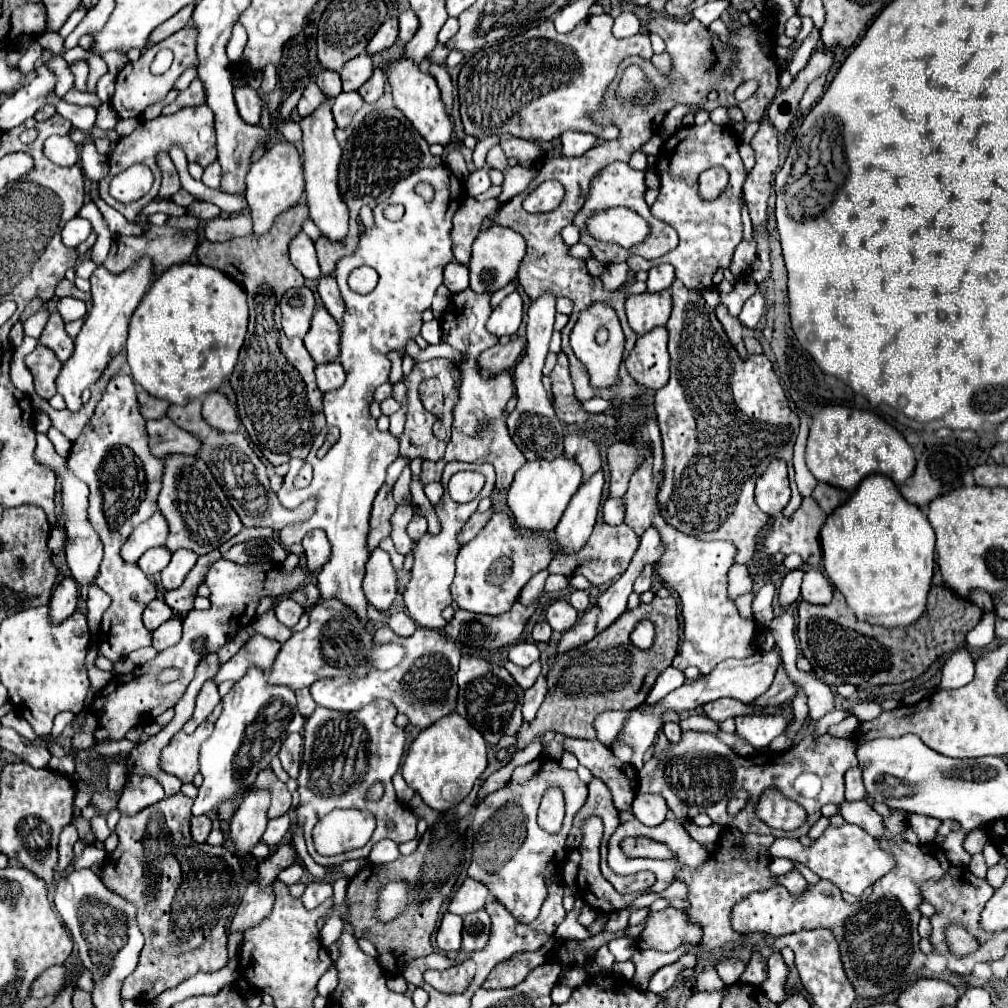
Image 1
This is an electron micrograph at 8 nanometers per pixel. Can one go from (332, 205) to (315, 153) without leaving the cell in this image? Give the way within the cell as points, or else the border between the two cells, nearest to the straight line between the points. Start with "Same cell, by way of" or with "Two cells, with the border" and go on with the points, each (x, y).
Same cell, by way of (320, 181)

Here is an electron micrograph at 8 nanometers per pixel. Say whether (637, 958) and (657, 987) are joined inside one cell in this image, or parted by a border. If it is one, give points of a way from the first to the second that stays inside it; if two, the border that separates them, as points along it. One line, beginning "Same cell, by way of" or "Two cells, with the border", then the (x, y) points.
Two cells, with the border (647, 990), (650, 977), (658, 969), (675, 963), (678, 959), (682, 959)

